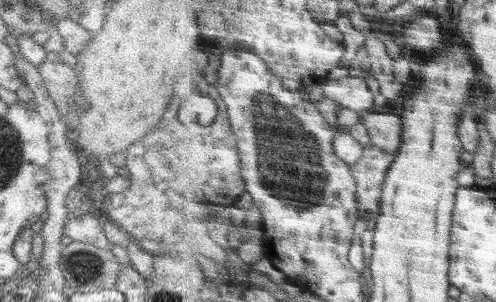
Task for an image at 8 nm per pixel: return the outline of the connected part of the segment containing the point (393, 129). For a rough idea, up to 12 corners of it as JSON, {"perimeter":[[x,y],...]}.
{"perimeter":[[384,108],[365,116],[373,144],[394,154],[403,141],[403,116]]}

